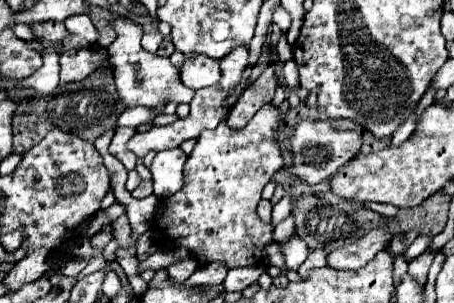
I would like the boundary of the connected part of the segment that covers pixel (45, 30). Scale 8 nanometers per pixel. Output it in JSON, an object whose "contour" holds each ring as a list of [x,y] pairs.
{"contour":[[[55,21],[33,23],[31,29],[33,29],[33,35],[35,35],[37,39],[43,39],[43,41],[47,41],[47,43],[59,43],[59,41],[63,41],[63,39],[69,35],[67,27],[65,27],[63,23],[55,23]]]}

